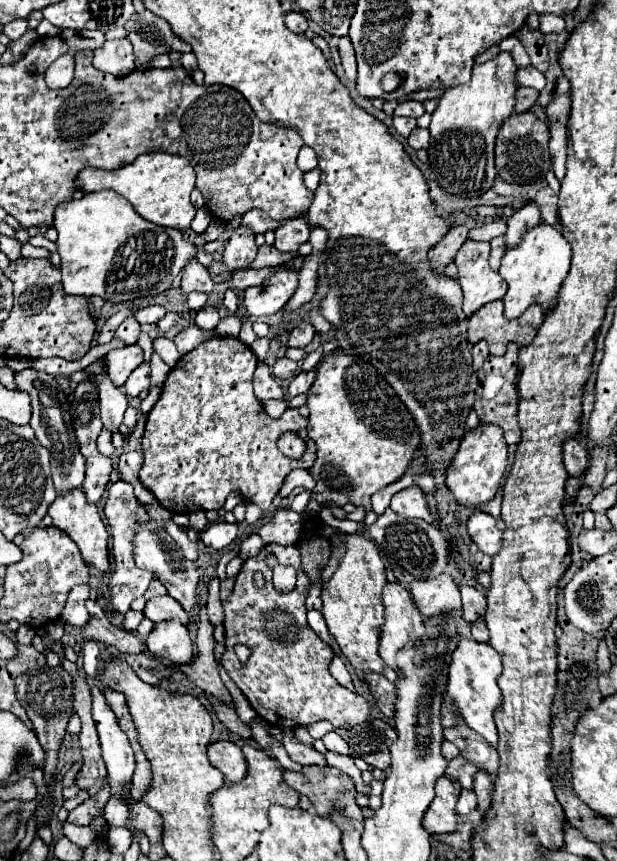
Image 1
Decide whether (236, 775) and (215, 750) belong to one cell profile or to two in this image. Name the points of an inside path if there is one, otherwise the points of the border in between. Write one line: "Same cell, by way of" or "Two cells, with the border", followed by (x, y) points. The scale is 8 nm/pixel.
Same cell, by way of (222, 764)

